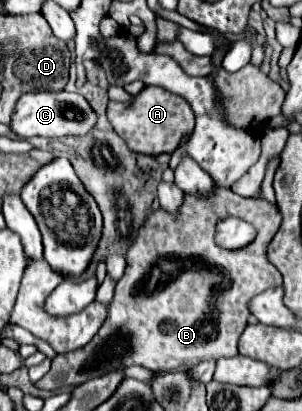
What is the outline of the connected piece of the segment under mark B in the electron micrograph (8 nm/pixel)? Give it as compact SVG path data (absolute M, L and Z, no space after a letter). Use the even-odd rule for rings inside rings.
M230 188L214 190L214 196L210 196L210 198L192 198L192 196L186 196L186 198L184 198L184 204L182 204L182 208L178 210L176 216L172 216L172 214L168 214L168 212L164 212L164 210L156 210L154 214L150 214L150 218L148 218L146 224L140 228L138 238L132 242L132 246L130 246L130 250L128 250L128 254L126 254L126 272L124 272L124 276L120 278L120 282L116 284L114 298L112 298L112 302L108 304L108 318L106 318L106 322L102 324L102 328L98 330L98 334L96 334L84 348L78 348L78 350L74 350L74 352L70 352L70 354L60 354L60 356L56 356L56 358L52 360L52 368L48 370L48 374L46 374L42 380L36 382L36 386L42 388L42 390L54 390L54 386L78 386L78 384L84 384L84 382L90 380L90 378L96 378L96 376L102 376L102 374L108 374L108 372L122 372L124 368L134 366L134 364L144 366L144 368L148 368L148 370L152 370L152 372L170 372L170 370L178 370L178 368L196 366L198 362L206 362L206 358L218 360L218 358L226 358L226 356L236 356L236 354L238 354L238 338L242 336L242 330L248 326L248 318L252 316L252 314L250 314L250 308L248 308L250 300L252 300L254 296L258 296L260 292L268 290L268 288L282 286L282 274L280 274L280 270L266 258L268 244L272 242L274 234L278 232L280 222L282 222L282 216L280 216L280 212L278 212L278 208L276 208L274 204L270 204L270 202L264 200L262 196L258 196L258 198L244 198L244 196L238 196L238 194L234 194ZM226 216L238 216L238 218L250 222L250 224L258 230L256 240L254 240L252 244L248 244L246 248L242 248L242 250L222 250L220 246L216 246L216 242L214 242L214 228L216 228L216 222L218 222L220 218L226 218Z

